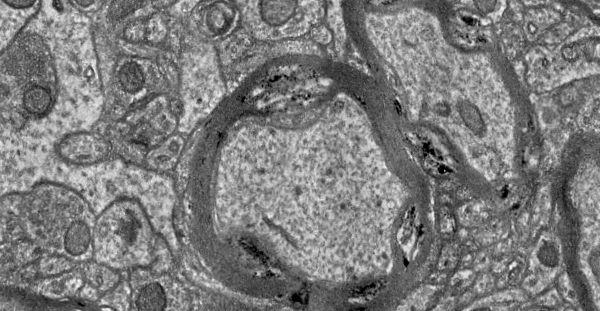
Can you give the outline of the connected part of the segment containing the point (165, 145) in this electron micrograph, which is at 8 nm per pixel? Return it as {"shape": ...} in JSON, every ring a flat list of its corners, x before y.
{"shape":[[177,132,165,138,159,146,148,150,144,166,159,173,172,173,187,139]]}

